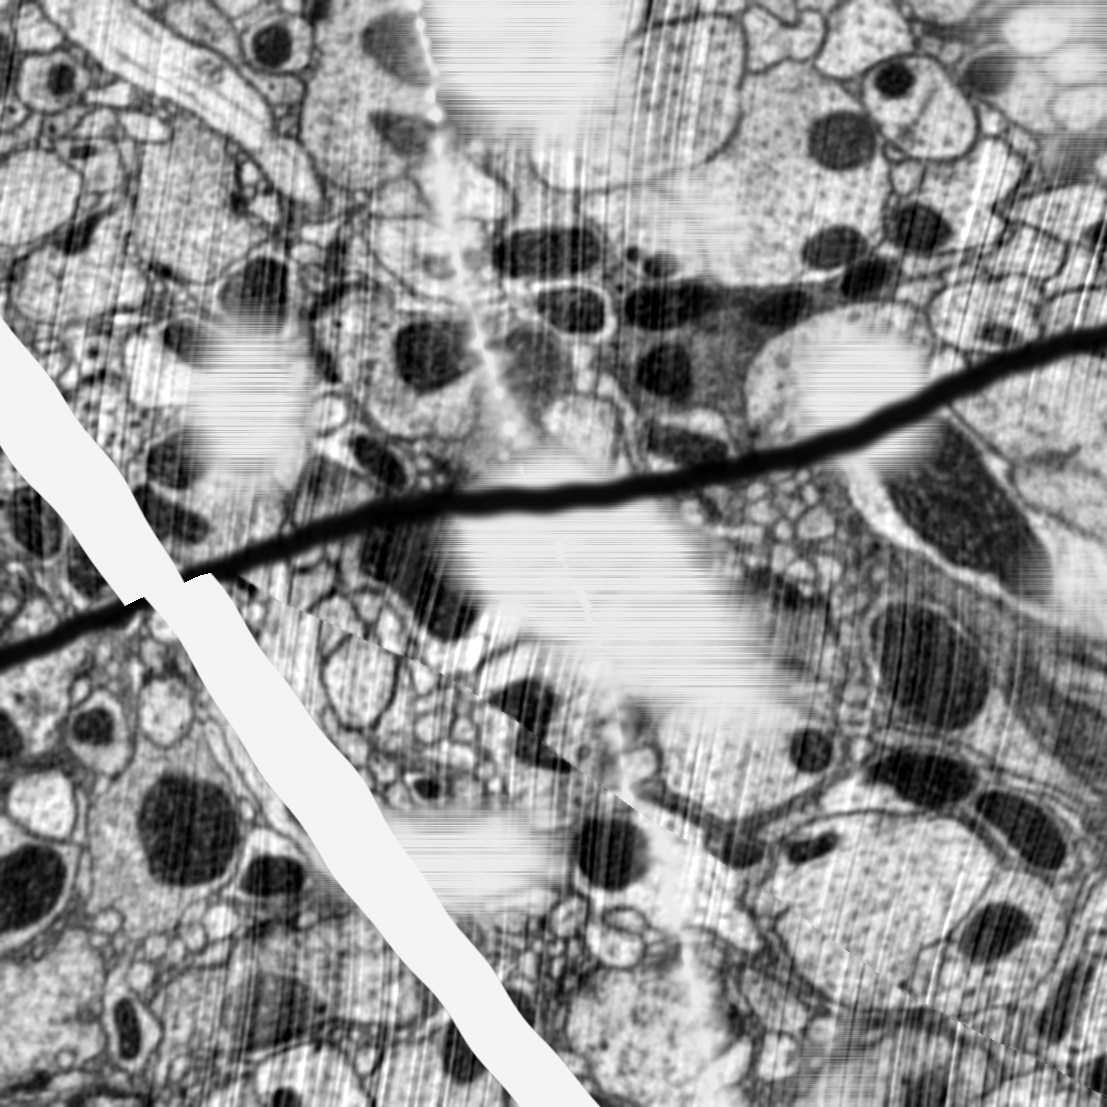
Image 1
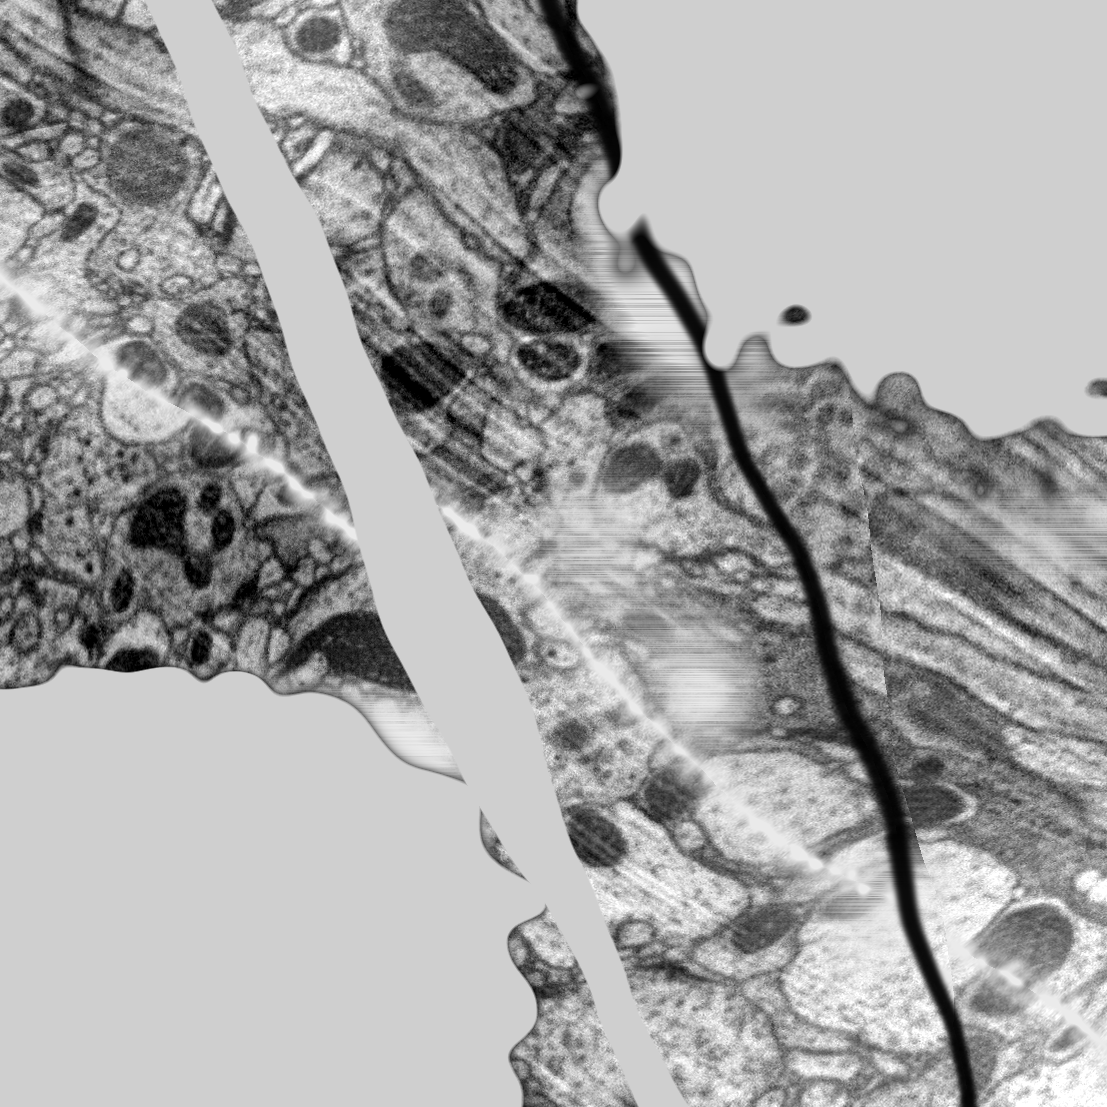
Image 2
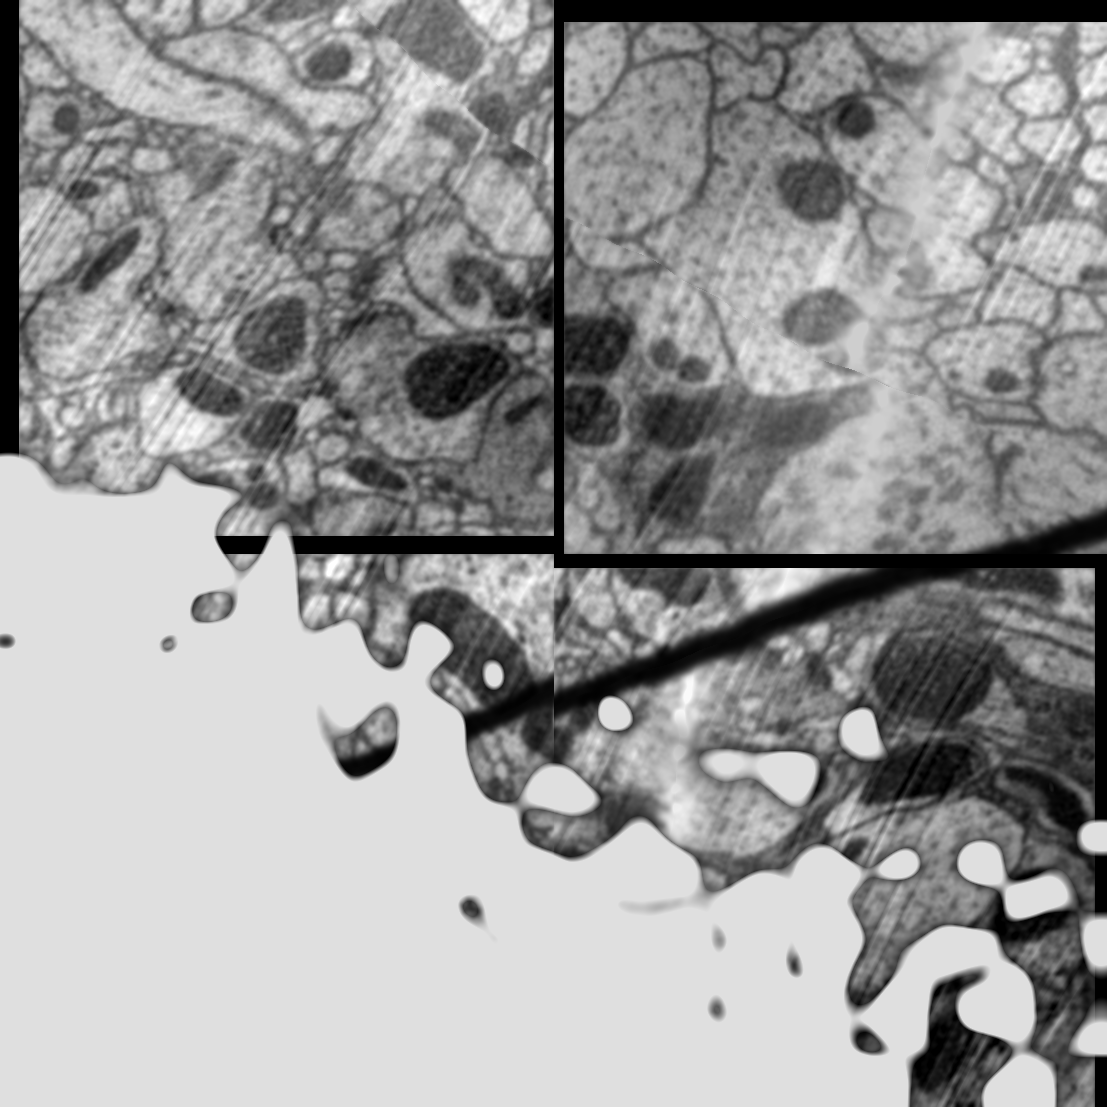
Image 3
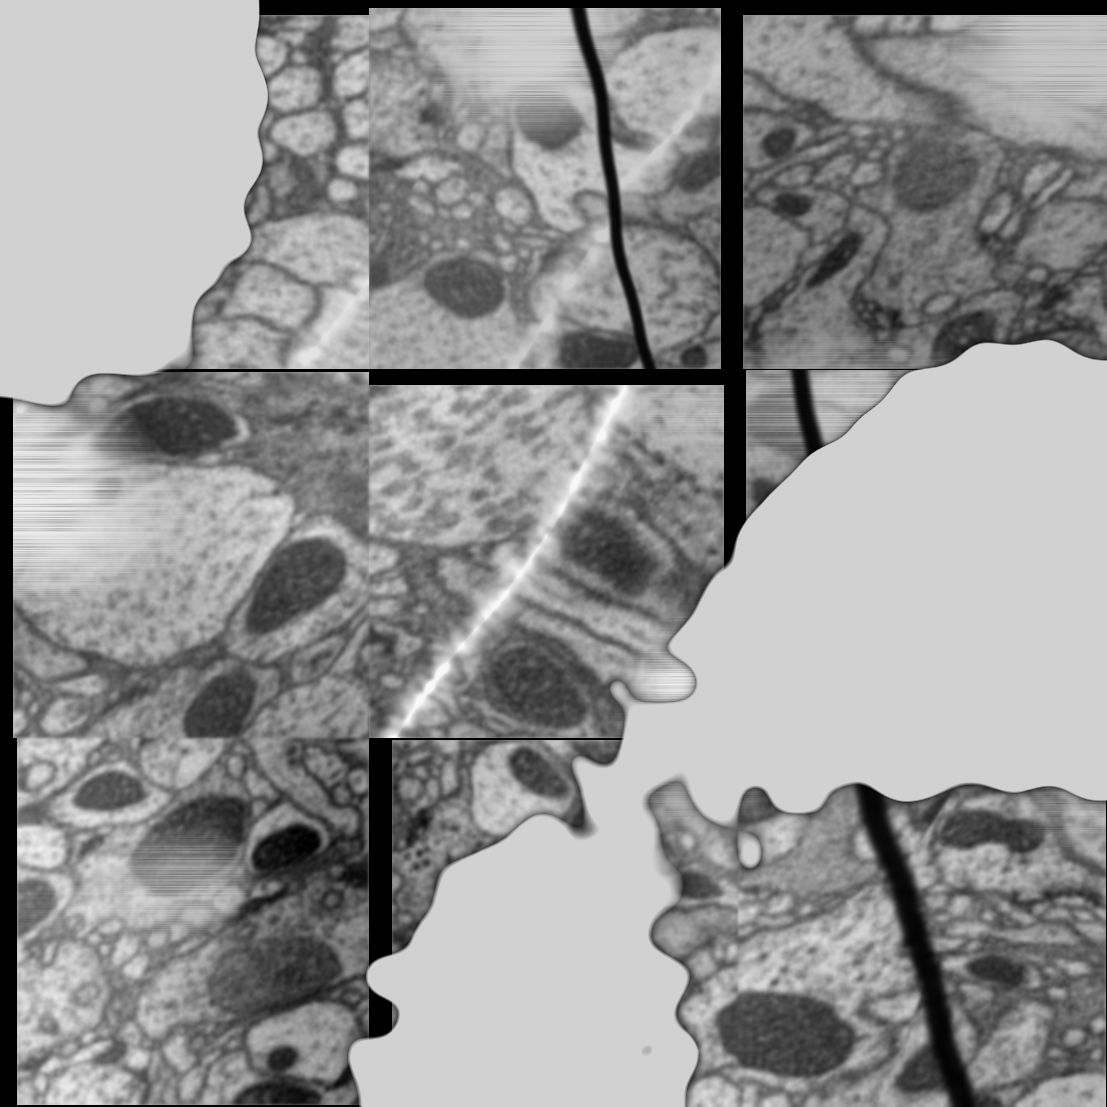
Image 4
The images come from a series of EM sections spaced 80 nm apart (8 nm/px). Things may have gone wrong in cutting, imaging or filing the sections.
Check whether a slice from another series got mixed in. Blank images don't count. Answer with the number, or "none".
none

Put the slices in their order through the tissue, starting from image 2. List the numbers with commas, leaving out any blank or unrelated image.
2, 4, 3, 1

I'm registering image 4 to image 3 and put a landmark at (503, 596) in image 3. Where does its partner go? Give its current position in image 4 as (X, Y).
(814, 968)

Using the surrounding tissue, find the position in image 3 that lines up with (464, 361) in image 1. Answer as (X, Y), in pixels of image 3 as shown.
(475, 391)

